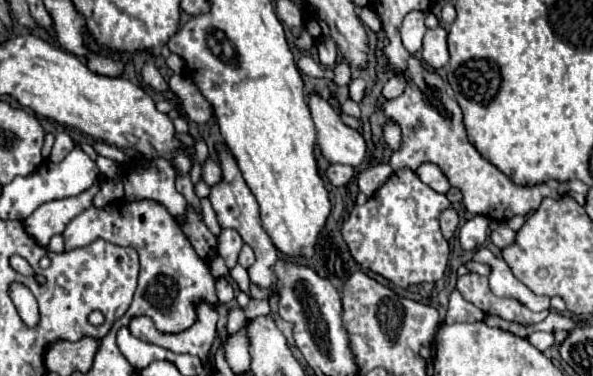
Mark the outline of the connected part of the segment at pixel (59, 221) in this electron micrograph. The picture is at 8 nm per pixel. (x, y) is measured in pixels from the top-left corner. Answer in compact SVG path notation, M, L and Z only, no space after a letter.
M94 185L90 193L82 193L82 195L70 197L70 199L50 201L50 203L44 203L42 207L38 207L24 221L26 227L30 227L30 235L34 235L34 239L38 239L38 243L42 247L46 247L54 235L60 235L66 229L66 223L70 223L70 219L74 219L74 215L78 215L78 211L84 211L86 207L92 205L92 197L94 197L96 189L98 189L98 185Z

